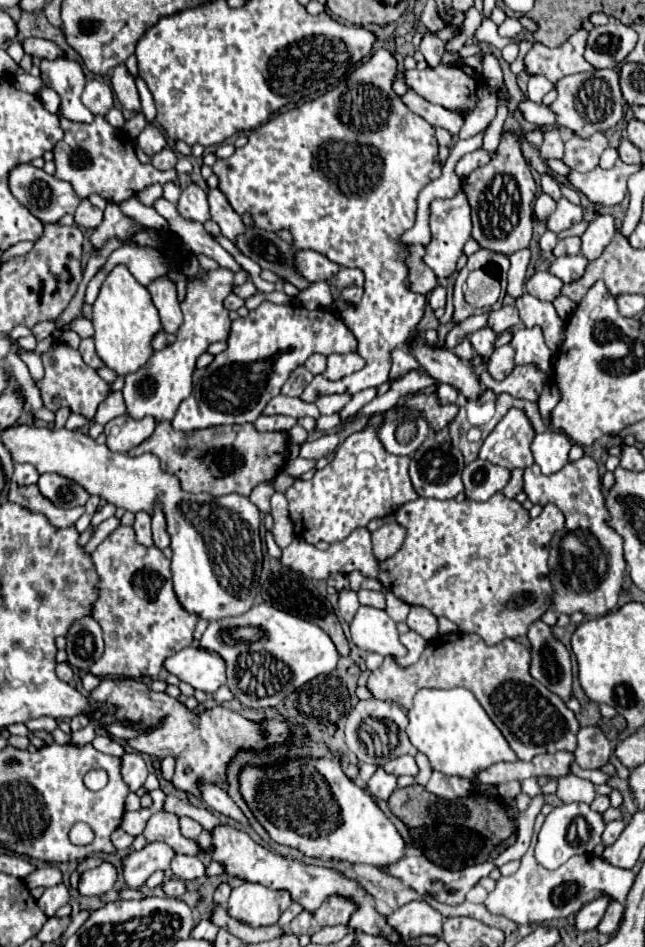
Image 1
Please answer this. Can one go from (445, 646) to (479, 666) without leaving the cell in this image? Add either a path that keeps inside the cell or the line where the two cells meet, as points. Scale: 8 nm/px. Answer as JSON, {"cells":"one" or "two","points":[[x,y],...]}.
{"cells":"one","points":[[456,669]]}

